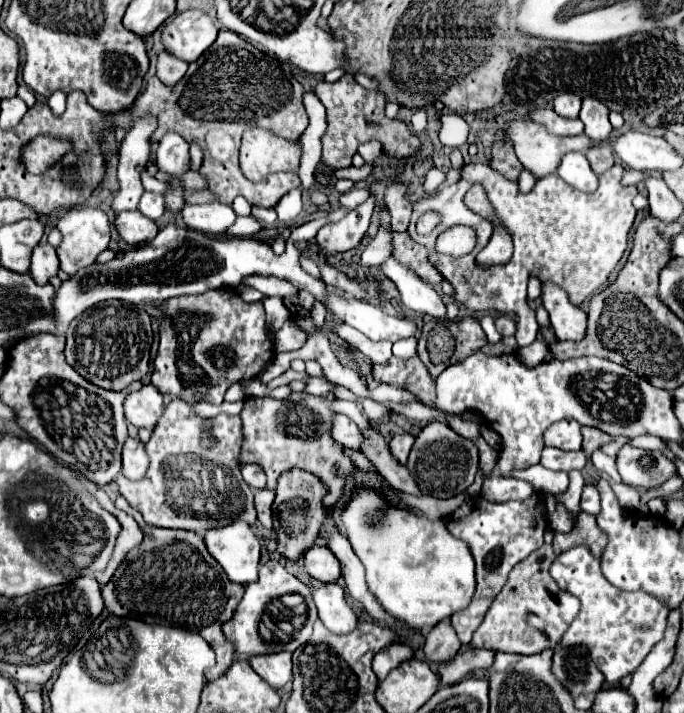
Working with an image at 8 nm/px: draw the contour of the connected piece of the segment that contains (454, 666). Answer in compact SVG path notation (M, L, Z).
M470 647L466 651L460 651L454 659L440 663L438 675L442 685L458 683L476 669L488 669L488 665L492 665L492 657L494 657L494 651L486 651L486 649Z

